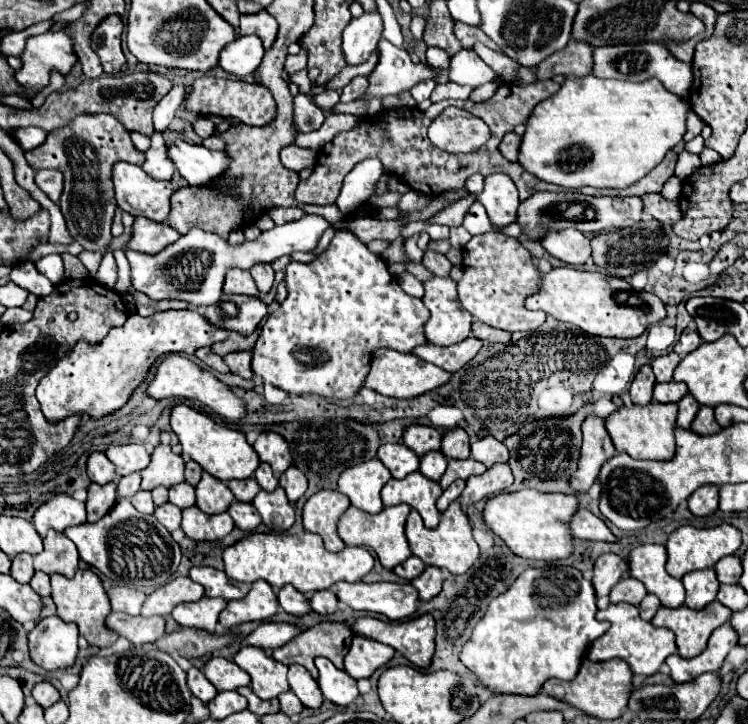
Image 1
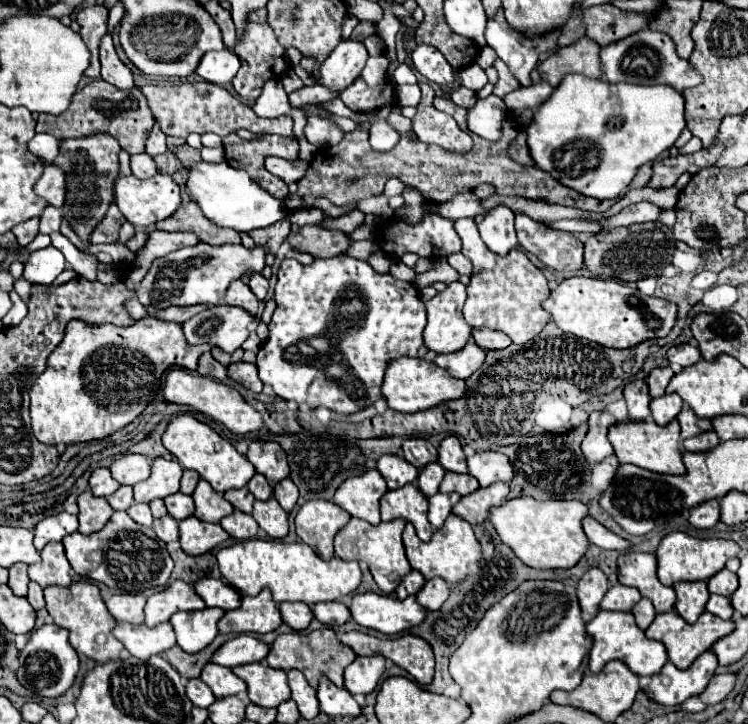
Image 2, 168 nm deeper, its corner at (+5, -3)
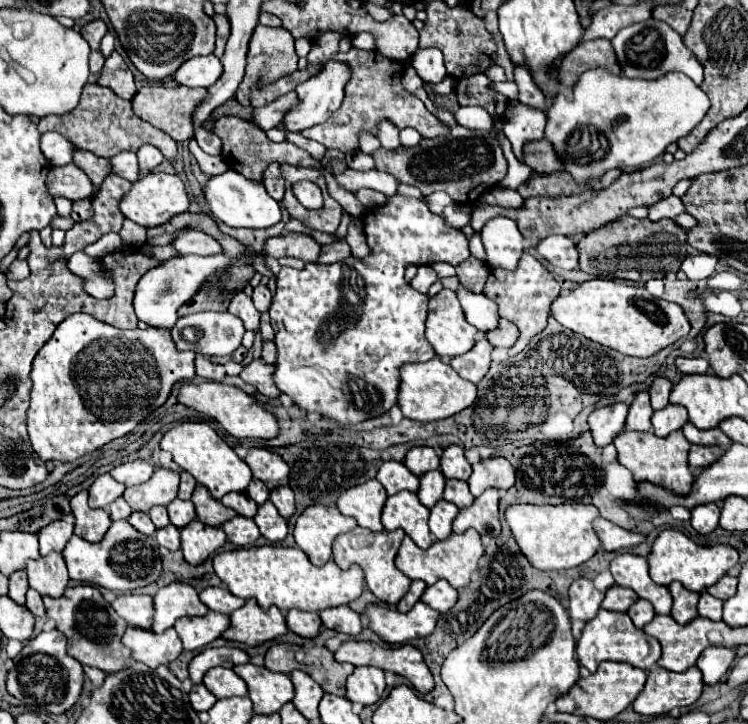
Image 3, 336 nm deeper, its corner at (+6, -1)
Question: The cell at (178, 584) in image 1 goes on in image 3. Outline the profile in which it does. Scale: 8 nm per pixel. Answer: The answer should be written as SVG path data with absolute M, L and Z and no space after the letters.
M170 583L162 587L154 597L154 633L164 633L174 627L180 617L202 617L208 609L200 601L198 591L186 583Z

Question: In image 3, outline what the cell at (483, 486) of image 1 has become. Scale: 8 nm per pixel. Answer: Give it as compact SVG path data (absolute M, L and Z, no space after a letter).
M486 489L470 509L460 509L458 517L454 519L452 531L464 533L466 529L476 529L480 535L492 535L498 537L502 531L500 525L500 513L498 513L498 501L500 491L498 489Z

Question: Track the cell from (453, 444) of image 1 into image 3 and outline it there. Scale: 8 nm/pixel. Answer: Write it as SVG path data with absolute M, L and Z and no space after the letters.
M450 445L444 449L442 459L440 459L440 471L446 479L460 479L468 481L472 467L464 457L464 449L458 445Z

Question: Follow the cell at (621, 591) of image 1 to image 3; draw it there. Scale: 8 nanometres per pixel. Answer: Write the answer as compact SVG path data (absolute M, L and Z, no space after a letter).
M610 587L606 591L606 599L602 601L602 609L608 609L608 611L628 611L628 607L638 599L638 595L632 591L632 589L626 589L626 587Z

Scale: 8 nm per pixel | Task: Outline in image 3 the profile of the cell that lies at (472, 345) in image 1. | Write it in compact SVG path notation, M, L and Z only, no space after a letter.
M478 337L474 349L470 349L470 353L464 353L462 357L454 357L450 361L450 365L456 369L456 373L472 383L480 383L482 377L488 373L490 369L490 353L492 353L492 345L486 341L486 337Z

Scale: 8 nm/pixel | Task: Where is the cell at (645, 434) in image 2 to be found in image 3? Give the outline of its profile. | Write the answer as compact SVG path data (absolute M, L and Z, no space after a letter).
M622 431L614 445L618 449L618 461L632 471L634 479L638 483L648 481L652 485L664 487L666 491L674 495L688 495L694 483L694 473L688 465L688 451L690 443L682 435L682 431L670 433L670 437L656 437L654 433L634 433L634 431Z

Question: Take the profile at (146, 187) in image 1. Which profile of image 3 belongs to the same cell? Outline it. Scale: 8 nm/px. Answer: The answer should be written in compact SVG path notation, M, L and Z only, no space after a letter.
M162 171L142 175L132 185L130 193L120 201L120 209L122 209L124 217L128 217L130 221L134 221L134 223L138 223L146 229L168 223L174 215L186 213L188 207L190 207L190 199L188 199L188 193L186 193L182 179L178 175L168 175L168 173L162 173Z

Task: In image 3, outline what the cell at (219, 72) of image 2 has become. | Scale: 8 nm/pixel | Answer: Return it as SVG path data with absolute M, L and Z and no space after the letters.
M204 55L204 57L192 57L186 61L186 65L180 65L172 79L178 85L186 87L210 87L218 77L222 75L222 63L214 55Z

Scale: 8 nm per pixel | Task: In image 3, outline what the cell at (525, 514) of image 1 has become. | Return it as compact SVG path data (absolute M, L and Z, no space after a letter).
M564 503L564 505L512 505L506 509L506 521L526 555L526 559L540 571L558 571L578 567L588 561L598 549L600 539L594 533L594 519L598 517L594 505Z

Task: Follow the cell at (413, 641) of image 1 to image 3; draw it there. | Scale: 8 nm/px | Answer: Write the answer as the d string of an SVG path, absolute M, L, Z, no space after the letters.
M344 641L334 653L338 663L352 663L354 667L378 667L406 677L418 693L428 693L434 689L434 679L424 663L422 653L412 645L400 647L380 647L368 641Z

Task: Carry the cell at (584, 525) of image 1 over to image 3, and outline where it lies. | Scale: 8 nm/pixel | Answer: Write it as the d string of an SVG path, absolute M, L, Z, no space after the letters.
M598 517L594 521L594 531L598 533L600 541L602 541L602 547L606 551L618 551L618 549L624 549L624 547L632 547L632 545L638 545L646 539L644 533L634 533L634 531L626 531L602 517Z

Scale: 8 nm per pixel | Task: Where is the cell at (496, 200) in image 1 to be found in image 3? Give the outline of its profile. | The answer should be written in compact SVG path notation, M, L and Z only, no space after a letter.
M494 217L484 225L480 237L486 249L486 265L506 271L514 271L518 267L520 255L524 253L524 237L514 221L506 217Z

